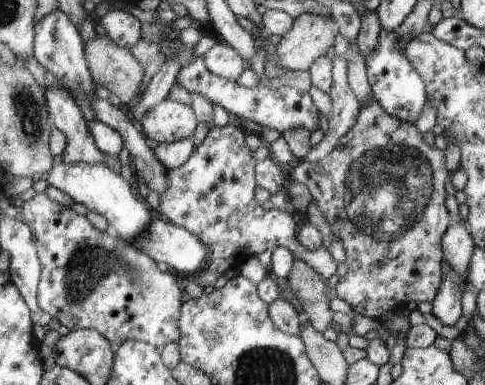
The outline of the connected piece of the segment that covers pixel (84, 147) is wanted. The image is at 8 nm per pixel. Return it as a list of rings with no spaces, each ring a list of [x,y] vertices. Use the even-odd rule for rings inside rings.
[[[53,85],[45,92],[55,128],[59,128],[66,136],[62,162],[106,164],[104,160],[107,155],[96,145],[83,111],[69,90],[61,85]]]

